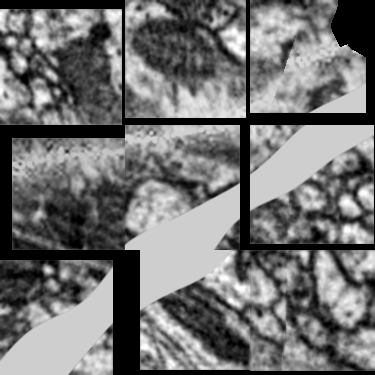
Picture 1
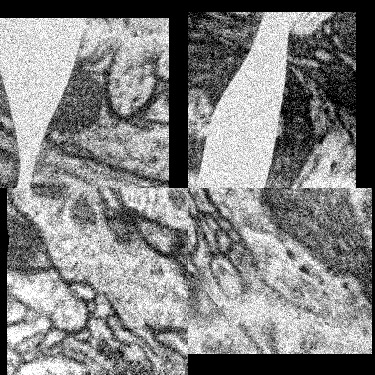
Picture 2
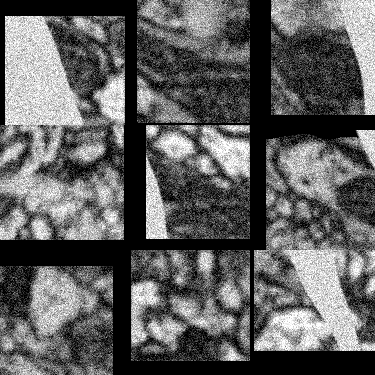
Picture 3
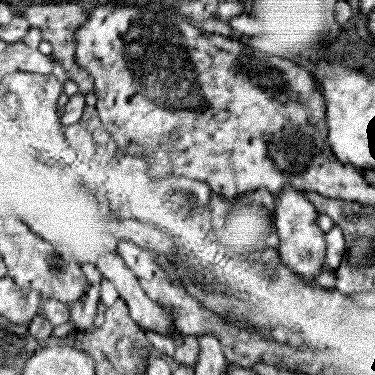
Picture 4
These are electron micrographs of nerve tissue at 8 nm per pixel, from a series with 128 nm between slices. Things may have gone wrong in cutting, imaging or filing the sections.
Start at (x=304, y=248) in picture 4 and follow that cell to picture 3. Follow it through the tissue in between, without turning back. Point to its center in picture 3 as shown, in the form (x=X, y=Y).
(x=240, y=158)

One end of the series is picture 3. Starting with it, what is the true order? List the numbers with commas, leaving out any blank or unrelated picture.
3, 1, 2, 4

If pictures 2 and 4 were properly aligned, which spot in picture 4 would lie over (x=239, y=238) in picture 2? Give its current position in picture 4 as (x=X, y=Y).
(x=92, y=95)

